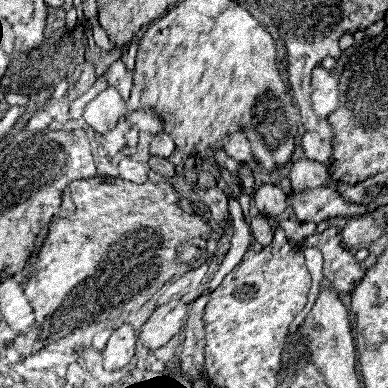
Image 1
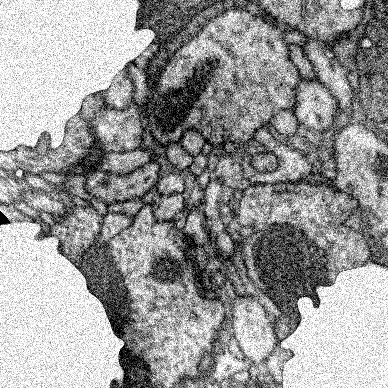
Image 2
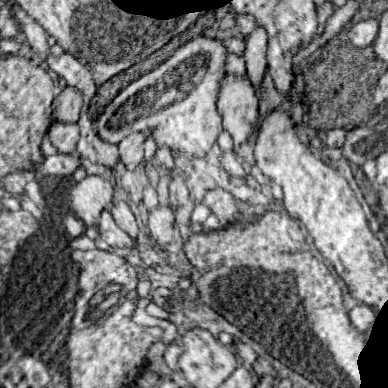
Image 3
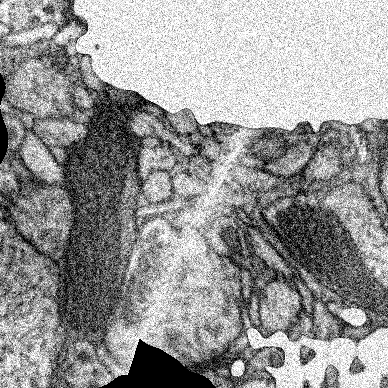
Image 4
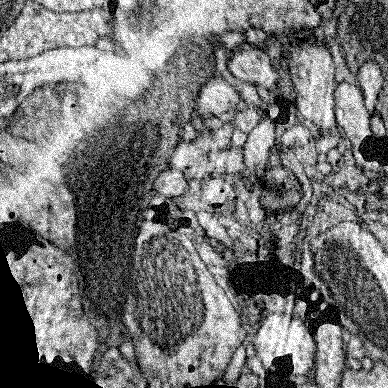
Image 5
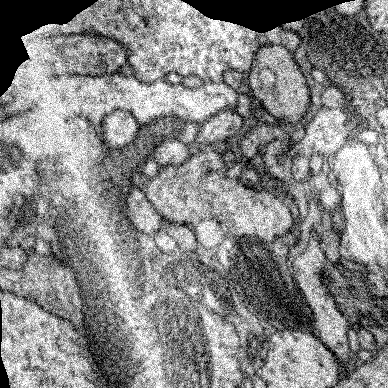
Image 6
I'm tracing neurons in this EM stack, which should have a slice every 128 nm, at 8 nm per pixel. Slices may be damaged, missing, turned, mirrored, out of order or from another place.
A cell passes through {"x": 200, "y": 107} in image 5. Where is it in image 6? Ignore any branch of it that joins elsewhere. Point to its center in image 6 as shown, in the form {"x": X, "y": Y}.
{"x": 226, "y": 123}

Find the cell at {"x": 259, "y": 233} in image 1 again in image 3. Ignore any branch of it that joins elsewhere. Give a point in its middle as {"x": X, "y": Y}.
{"x": 108, "y": 230}

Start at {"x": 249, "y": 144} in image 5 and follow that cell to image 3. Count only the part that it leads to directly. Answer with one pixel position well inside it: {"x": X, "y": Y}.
{"x": 162, "y": 225}

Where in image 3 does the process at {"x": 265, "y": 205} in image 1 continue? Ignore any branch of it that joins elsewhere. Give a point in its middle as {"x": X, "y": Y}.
{"x": 123, "y": 216}

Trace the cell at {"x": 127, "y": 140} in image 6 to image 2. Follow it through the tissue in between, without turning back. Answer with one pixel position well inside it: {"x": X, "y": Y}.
{"x": 117, "y": 87}

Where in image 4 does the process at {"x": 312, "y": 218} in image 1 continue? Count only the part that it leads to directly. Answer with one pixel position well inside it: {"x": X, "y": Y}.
{"x": 164, "y": 159}

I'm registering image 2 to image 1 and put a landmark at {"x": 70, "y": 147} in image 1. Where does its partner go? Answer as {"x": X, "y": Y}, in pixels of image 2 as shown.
{"x": 365, "y": 162}

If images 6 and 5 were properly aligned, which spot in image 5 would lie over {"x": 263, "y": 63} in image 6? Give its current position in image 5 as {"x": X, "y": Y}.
{"x": 282, "y": 31}

